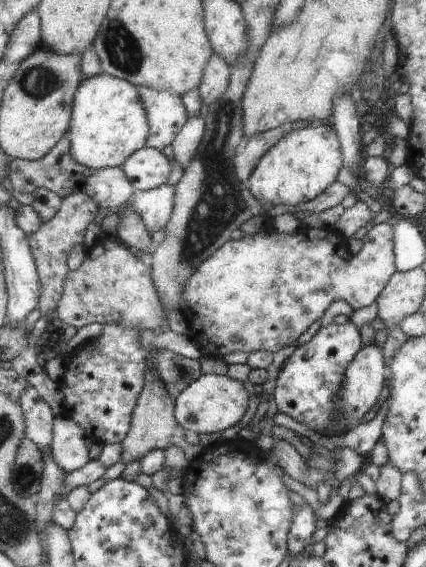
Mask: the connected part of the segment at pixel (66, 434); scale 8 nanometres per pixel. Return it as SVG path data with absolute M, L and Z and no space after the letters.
M65 415L54 417L50 451L66 474L82 469L92 461L90 445L89 436L79 423Z

